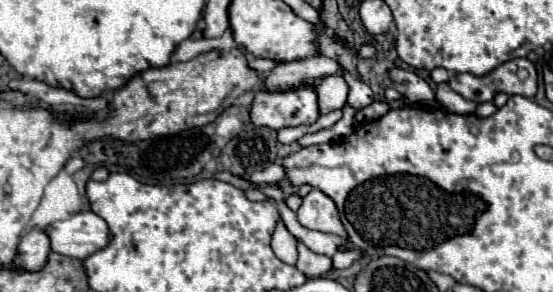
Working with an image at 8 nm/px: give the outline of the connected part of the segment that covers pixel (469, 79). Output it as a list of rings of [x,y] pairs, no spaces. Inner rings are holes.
[[[512,59],[482,77],[452,73],[448,85],[452,91],[474,103],[492,101],[496,93],[532,99],[536,95],[536,67],[528,59]]]

